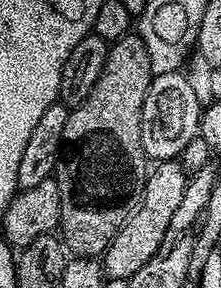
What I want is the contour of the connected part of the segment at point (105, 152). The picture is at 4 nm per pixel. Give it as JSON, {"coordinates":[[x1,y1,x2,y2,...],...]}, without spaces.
{"coordinates":[[129,33,120,37,109,44,104,69,100,69,100,77,96,85,92,85,92,93,84,97,80,106,71,110,68,125,64,125,62,153,56,168,60,189,58,221,60,238,71,256,101,256,112,241,112,237,120,233,124,221,128,221,128,217,138,208,138,203,142,200,142,190,148,174,148,156,142,149,142,110,144,97,153,78,150,54,141,35]]}

